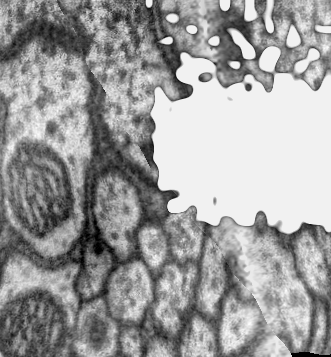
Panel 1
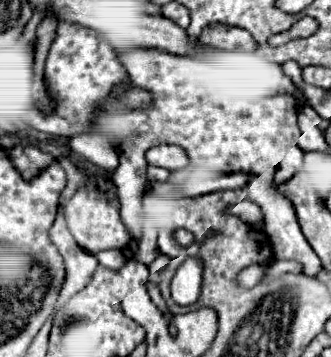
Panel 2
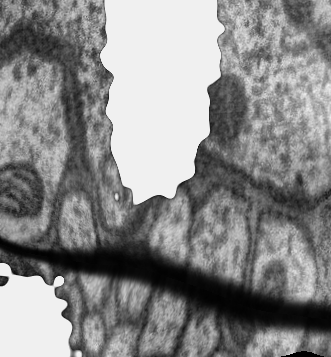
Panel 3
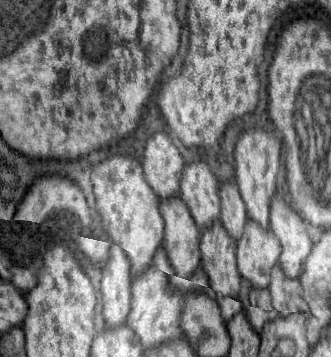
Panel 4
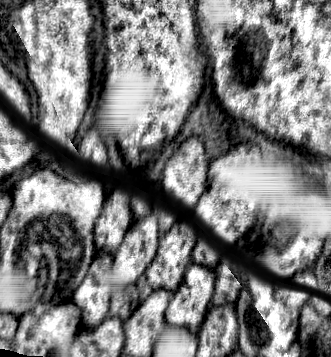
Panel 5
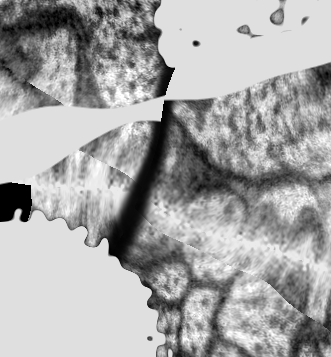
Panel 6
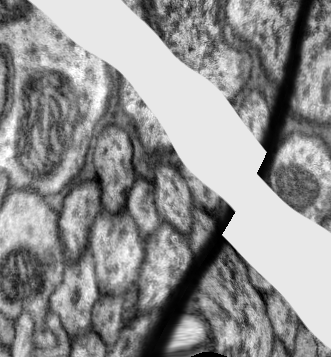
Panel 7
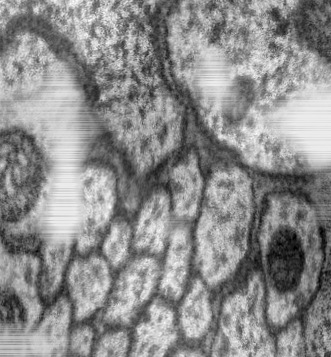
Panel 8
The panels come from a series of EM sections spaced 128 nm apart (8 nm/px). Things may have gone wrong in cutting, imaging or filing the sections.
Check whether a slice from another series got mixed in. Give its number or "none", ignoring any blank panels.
2

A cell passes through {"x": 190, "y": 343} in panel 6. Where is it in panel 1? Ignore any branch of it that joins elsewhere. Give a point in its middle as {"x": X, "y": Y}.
{"x": 213, "y": 264}

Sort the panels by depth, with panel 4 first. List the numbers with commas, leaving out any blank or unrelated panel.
4, 7, 8, 1, 3, 5, 6

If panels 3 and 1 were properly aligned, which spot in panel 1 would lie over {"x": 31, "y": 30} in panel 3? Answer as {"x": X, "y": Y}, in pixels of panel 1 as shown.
{"x": 51, "y": 28}

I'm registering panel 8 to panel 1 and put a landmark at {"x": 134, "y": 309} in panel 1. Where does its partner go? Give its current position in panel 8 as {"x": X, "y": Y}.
{"x": 88, "y": 315}

